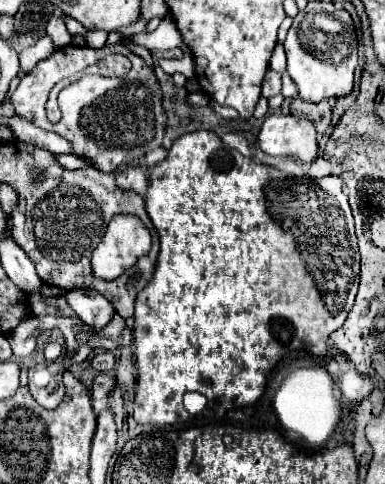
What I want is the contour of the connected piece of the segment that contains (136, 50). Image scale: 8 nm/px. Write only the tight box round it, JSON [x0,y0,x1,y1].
[122,38,154,69]

